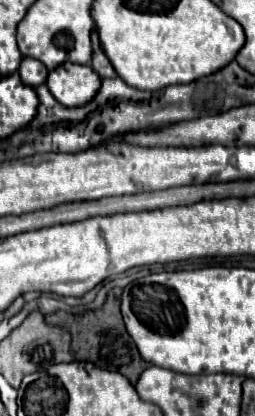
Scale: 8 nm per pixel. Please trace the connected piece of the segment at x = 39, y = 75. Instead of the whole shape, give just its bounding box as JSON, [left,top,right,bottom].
[18,59,48,87]

